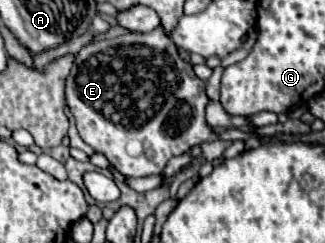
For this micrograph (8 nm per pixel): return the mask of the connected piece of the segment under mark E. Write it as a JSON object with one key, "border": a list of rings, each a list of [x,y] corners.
{"border":[[[162,27],[150,31],[150,33],[128,33],[128,35],[122,35],[122,37],[114,37],[114,39],[102,39],[102,41],[96,41],[94,45],[88,45],[84,47],[76,59],[74,59],[74,65],[72,65],[72,71],[66,79],[66,103],[76,119],[76,127],[78,127],[78,133],[80,137],[96,151],[96,153],[102,153],[108,157],[108,161],[126,177],[150,177],[150,175],[160,175],[166,167],[166,163],[172,159],[172,157],[178,157],[178,155],[184,155],[188,153],[194,145],[202,145],[202,143],[210,143],[210,141],[218,141],[218,133],[212,131],[212,127],[206,123],[206,105],[208,105],[208,97],[206,97],[206,91],[204,91],[204,81],[196,77],[194,69],[190,63],[182,61],[180,55],[178,55],[178,47],[174,45],[174,41],[170,37],[164,35]]]}

